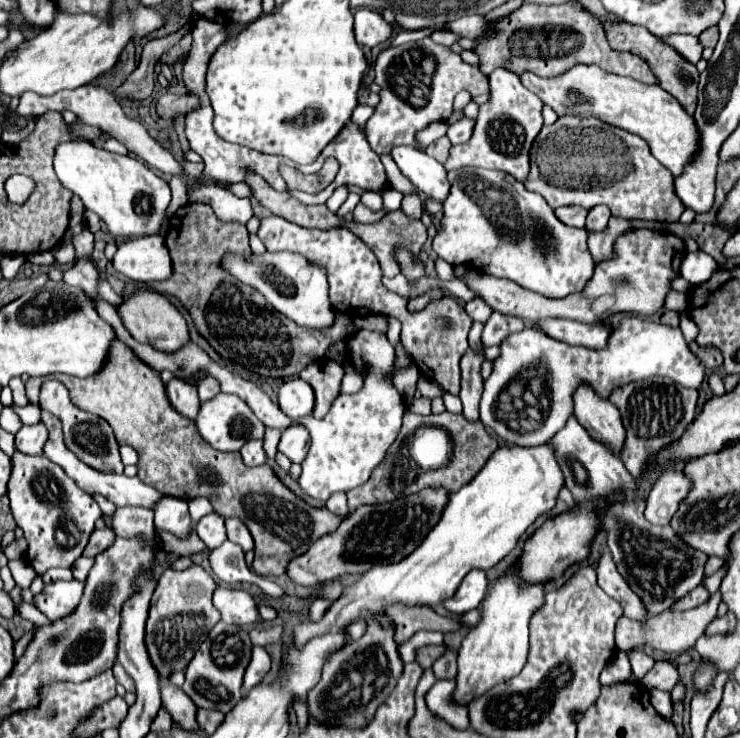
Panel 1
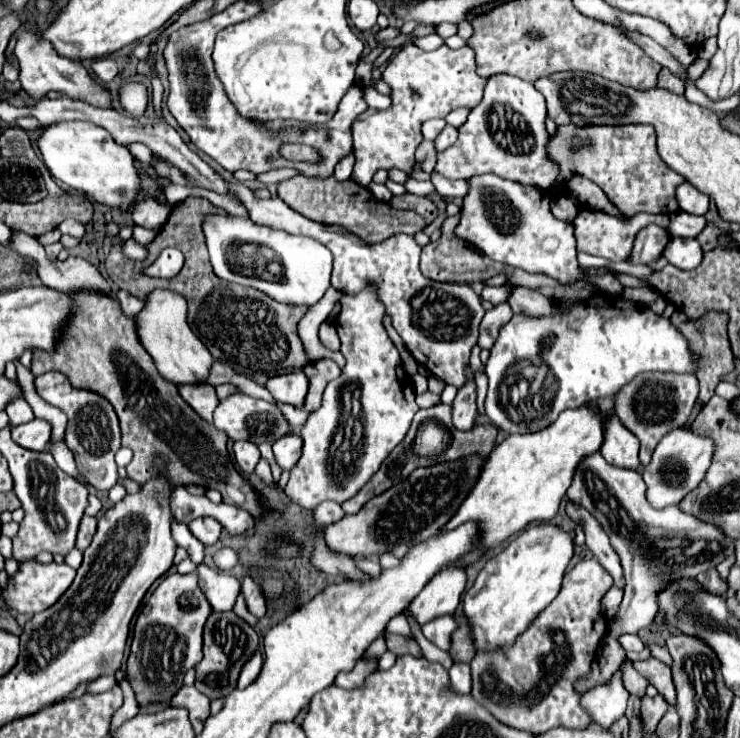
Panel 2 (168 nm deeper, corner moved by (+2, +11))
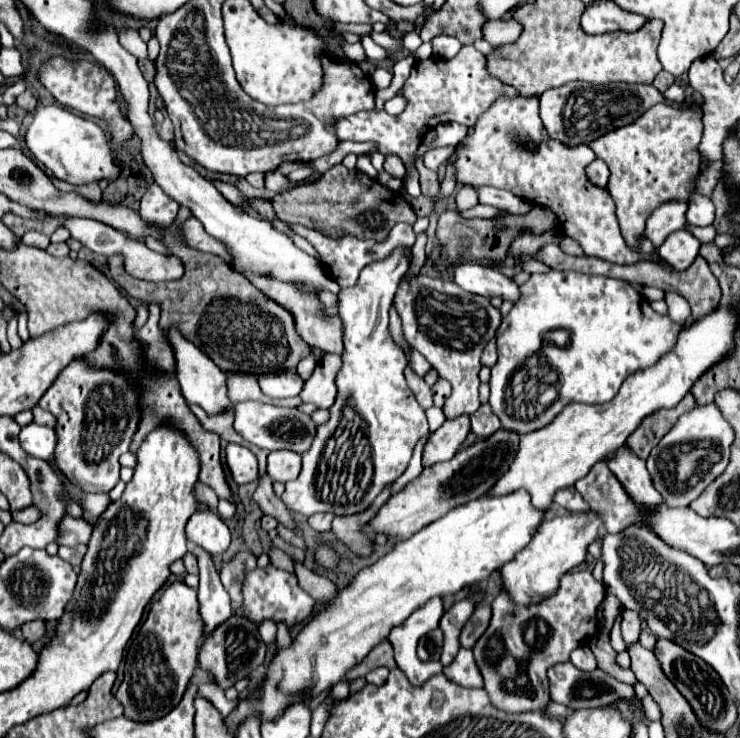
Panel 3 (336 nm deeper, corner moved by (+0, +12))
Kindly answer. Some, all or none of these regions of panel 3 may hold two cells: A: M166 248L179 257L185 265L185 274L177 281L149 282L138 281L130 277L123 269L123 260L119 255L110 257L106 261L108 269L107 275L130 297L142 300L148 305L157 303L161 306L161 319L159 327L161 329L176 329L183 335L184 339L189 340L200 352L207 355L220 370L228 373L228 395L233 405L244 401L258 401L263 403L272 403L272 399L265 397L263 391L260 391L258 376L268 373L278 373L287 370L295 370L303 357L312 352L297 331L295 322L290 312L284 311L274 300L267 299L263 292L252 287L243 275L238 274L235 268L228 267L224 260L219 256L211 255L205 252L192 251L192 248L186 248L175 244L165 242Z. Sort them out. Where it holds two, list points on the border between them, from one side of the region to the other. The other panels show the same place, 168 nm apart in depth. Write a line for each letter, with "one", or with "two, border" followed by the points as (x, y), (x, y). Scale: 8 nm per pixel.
A: two, border (229, 374), (232, 372), (244, 372), (257, 376)

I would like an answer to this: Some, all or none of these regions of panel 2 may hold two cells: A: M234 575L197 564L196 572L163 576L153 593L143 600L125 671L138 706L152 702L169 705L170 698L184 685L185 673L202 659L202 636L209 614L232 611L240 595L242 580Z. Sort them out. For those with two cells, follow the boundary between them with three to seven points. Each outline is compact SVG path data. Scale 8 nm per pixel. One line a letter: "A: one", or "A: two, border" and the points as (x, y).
A: two, border (196, 571), (198, 587), (213, 610)

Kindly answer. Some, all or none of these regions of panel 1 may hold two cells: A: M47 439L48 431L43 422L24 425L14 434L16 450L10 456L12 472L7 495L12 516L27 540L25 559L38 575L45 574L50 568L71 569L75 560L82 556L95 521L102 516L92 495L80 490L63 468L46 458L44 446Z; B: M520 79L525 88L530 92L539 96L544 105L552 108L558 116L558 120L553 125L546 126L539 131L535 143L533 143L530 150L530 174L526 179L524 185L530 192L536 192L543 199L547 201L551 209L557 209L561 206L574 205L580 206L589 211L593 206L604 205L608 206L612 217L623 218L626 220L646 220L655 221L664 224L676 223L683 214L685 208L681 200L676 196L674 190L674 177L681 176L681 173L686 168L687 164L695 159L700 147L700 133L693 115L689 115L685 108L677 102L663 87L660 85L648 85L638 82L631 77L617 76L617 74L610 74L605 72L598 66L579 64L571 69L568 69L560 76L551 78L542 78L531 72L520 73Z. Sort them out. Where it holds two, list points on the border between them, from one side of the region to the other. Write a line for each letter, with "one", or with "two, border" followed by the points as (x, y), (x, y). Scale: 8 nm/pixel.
A: two, border (16, 450), (32, 455), (43, 455)
B: two, border (558, 117), (597, 117), (605, 123), (635, 133), (648, 143), (652, 155), (673, 177)

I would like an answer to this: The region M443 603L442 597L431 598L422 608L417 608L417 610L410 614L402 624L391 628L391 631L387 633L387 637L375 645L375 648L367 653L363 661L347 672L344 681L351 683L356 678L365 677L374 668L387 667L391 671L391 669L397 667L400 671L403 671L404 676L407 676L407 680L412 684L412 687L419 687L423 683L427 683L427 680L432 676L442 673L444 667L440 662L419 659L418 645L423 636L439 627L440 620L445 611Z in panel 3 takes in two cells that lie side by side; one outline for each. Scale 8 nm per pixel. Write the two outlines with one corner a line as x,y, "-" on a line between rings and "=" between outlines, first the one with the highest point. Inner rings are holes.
435,597
428,600
422,608
417,608
407,620
404,620
402,624
395,625
391,628
391,631
387,633
386,640
391,644
392,652
394,652
394,659
396,667
400,671
403,671
404,676
407,676
407,680
412,684
412,687
419,687
423,683
427,683
432,676
438,675
443,672
443,665
438,661
423,661
418,656
418,645
420,639
429,632
439,627
440,620
445,611
444,602
442,597
=
383,639
382,642
375,645
375,648
367,653
367,656
365,656
360,664
351,668
345,675
344,681
351,683
356,678
365,677
365,675
373,671
374,668
380,667
387,667
390,671
396,668
394,652
392,652
391,644
388,643
386,639

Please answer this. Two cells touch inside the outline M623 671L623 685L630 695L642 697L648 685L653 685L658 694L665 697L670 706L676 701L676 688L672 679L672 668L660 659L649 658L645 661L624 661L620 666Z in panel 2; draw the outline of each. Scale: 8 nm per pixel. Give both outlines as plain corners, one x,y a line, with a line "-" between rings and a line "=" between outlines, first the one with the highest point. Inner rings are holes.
649,658
645,661
633,662
633,667
642,675
650,685
653,685
658,694
665,697
670,706
674,706
676,701
676,688
672,679
672,668
660,659
=
624,661
620,668
623,671
623,685
625,685
628,693
630,693
630,695
636,695
637,697
645,695
647,691
646,688
650,683
633,667
633,662

